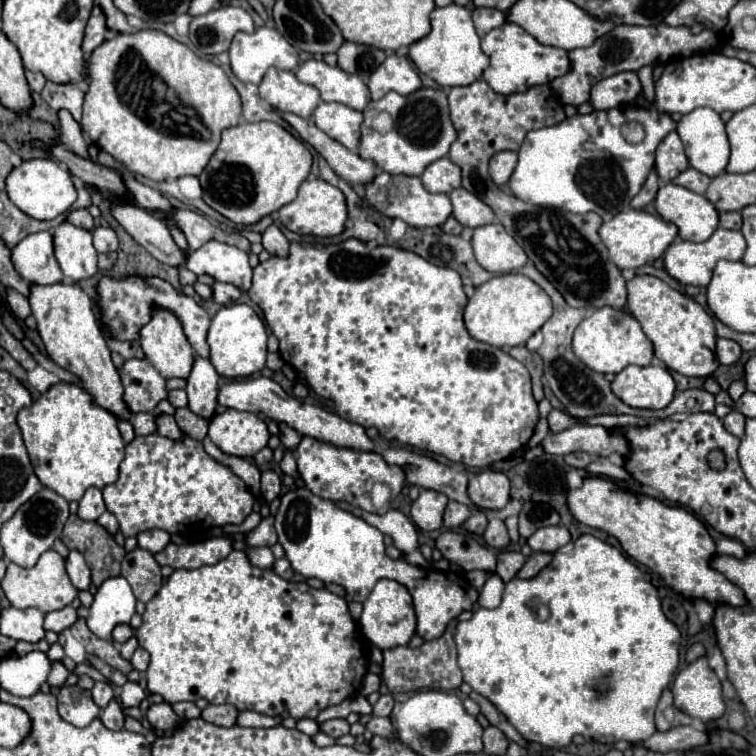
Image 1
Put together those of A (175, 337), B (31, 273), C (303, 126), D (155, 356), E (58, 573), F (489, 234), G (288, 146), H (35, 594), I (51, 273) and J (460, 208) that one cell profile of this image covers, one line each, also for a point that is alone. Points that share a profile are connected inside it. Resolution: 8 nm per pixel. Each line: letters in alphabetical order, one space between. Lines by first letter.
A D
B I
C
E H
F
G
J

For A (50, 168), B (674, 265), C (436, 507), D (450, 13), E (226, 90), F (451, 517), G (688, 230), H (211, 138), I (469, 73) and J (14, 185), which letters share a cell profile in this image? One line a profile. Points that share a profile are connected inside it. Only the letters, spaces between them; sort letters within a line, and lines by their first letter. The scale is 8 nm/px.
A J
B
C
D I
E H
F
G

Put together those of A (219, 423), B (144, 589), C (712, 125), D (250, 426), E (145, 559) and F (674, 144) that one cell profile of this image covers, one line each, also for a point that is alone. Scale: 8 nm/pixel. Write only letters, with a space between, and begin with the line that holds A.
A D
B E
C
F

